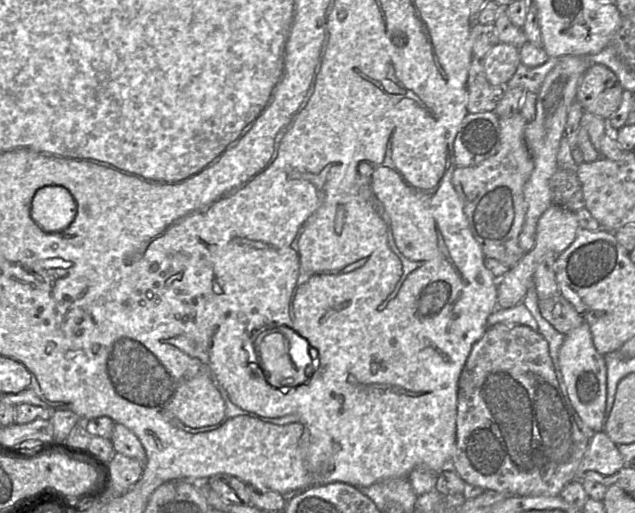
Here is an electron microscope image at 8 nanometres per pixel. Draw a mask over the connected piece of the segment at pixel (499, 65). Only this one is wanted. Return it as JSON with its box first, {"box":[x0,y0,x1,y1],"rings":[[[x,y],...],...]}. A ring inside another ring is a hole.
{"box":[482,42,520,86],"rings":[[[498,42],[482,59],[486,79],[493,86],[505,86],[520,62],[520,51],[508,43]]]}

